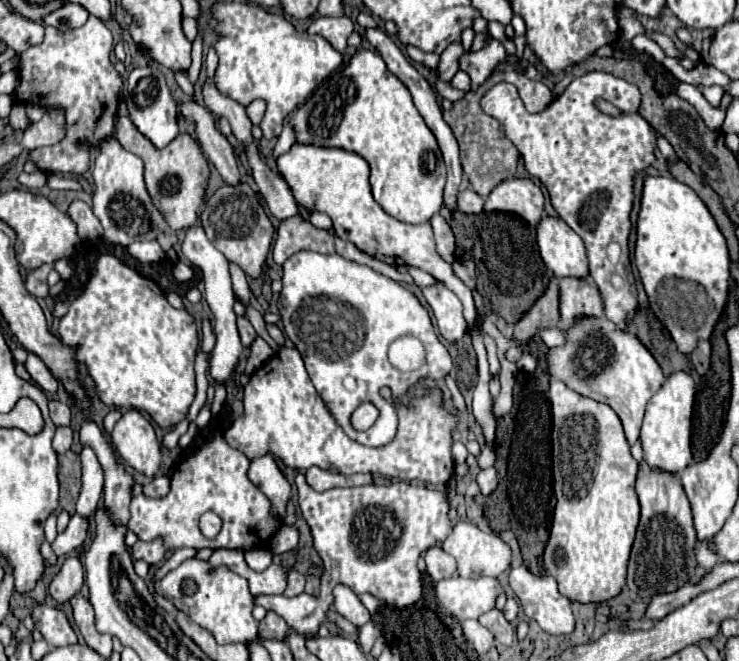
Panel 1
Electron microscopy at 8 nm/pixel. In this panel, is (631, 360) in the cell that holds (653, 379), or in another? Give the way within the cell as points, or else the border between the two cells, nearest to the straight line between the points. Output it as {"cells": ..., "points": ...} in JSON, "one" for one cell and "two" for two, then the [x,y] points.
{"cells":"one","points":[[646,371]]}

